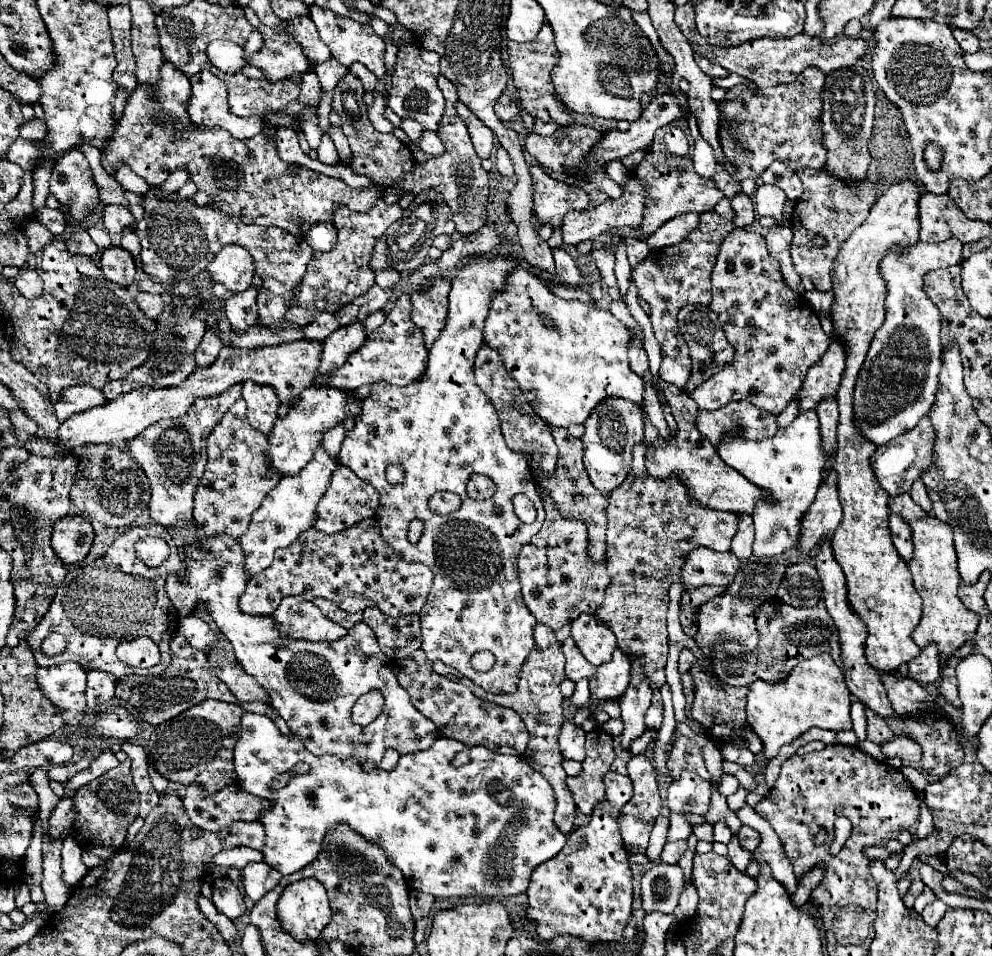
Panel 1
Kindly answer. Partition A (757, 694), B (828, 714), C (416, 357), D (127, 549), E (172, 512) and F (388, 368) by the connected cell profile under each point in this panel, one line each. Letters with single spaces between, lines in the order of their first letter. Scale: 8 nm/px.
A B
C F
D
E

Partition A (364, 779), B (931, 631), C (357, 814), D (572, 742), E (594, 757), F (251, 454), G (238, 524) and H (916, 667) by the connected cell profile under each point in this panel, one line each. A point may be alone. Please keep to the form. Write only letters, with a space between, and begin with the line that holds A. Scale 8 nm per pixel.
A C
B
D
E
F G
H

